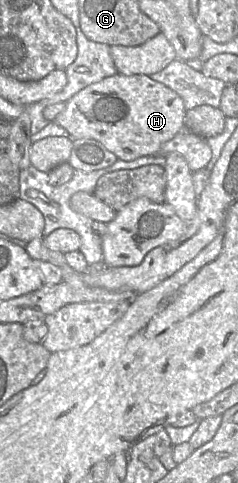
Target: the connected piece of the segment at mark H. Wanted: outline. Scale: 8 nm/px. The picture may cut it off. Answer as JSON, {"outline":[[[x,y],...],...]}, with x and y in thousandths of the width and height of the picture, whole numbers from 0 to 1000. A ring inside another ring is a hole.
{"outline":[[[487,153],[382,174],[277,211],[273,226],[227,253],[277,267],[303,290],[395,288],[433,298],[496,329],[555,333],[605,323],[668,319],[681,298],[718,290],[777,263],[782,226],[769,205],[723,184],[622,155],[529,157]]]}

